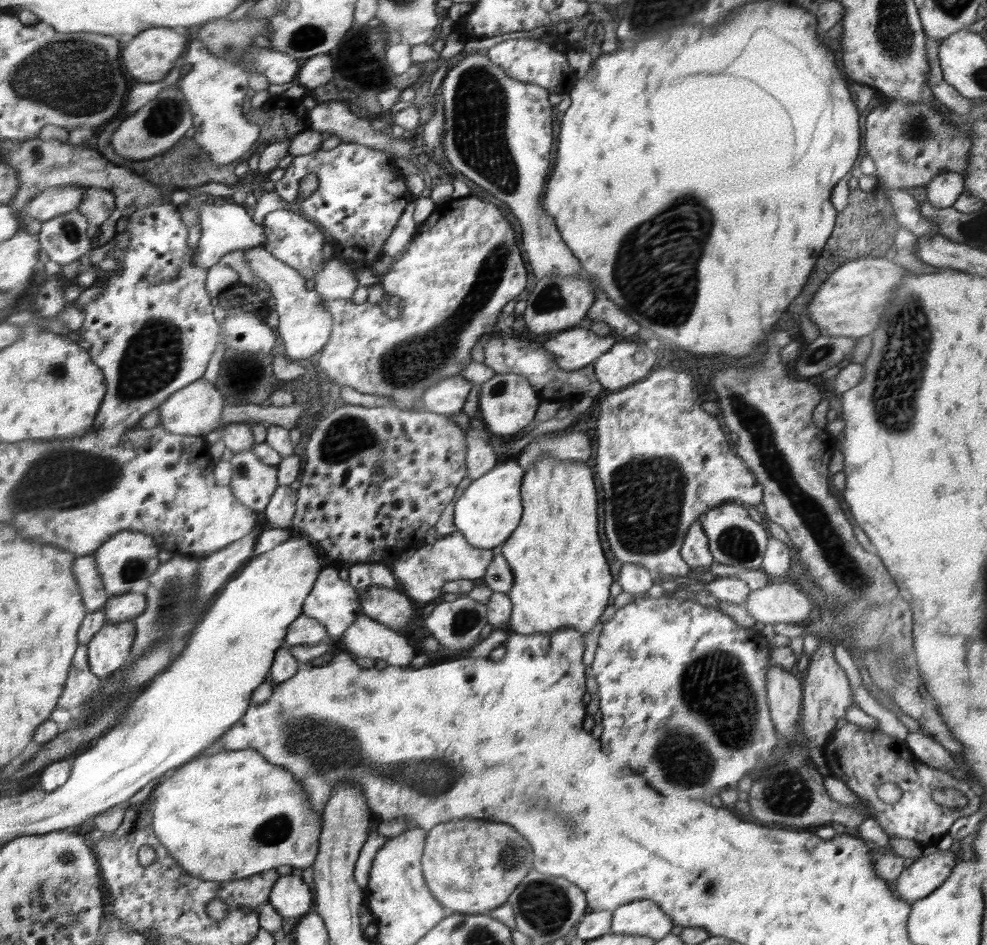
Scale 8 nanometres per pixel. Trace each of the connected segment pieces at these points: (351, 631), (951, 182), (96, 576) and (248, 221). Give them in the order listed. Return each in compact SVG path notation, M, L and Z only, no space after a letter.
M365 614L350 624L342 640L347 650L359 657L382 659L390 666L416 666L408 664L416 650L408 644L404 635Z
M941 172L925 188L930 204L936 208L948 208L965 192L965 178L957 172Z
M92 554L74 559L74 577L77 578L78 588L81 589L87 614L102 608L109 600Z
M200 190L190 193L190 198L186 204L198 208L200 213L200 227L202 228L202 236L199 239L198 246L194 249L193 260L197 260L197 266L202 268L210 268L230 251L246 250L252 247L262 247L266 242L263 226L258 226L256 222L252 222L251 214L242 205L235 202L228 202L224 208L217 205L209 205L206 202L198 204L195 197L198 197Z

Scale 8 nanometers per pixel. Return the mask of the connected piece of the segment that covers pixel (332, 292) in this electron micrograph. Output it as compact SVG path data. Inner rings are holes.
M332 258L318 271L314 278L313 289L325 300L351 300L358 288L355 264L349 260Z

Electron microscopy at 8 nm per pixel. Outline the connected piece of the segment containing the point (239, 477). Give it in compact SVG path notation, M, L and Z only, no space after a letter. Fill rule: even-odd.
M253 447L234 453L229 461L232 478L229 487L243 505L254 511L264 511L277 490L276 467L264 464L255 454Z

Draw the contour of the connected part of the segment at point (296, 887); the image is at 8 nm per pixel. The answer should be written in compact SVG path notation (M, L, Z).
M290 873L274 883L269 903L286 918L302 917L312 906L312 892L304 884L302 876Z

